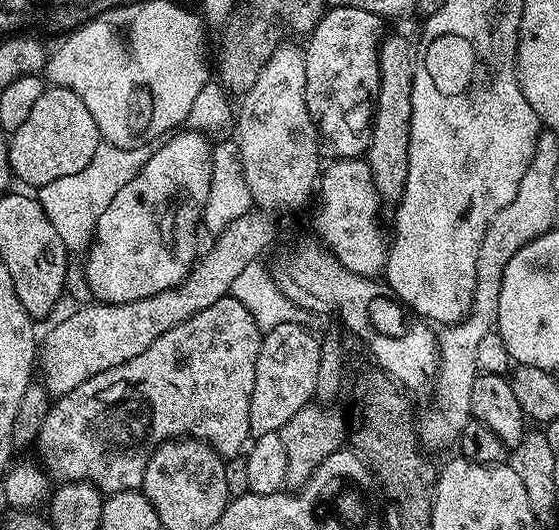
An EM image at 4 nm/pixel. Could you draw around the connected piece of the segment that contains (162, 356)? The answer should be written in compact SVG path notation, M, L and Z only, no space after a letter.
M227 296L216 300L212 308L204 308L204 312L196 312L196 316L164 332L140 356L132 356L132 360L108 368L100 376L92 376L92 380L84 380L80 388L61 395L51 405L48 416L44 416L36 449L46 457L45 469L62 482L91 482L103 495L109 496L139 489L154 449L172 438L199 438L223 460L239 457L252 438L248 412L262 335L248 309L239 300Z

